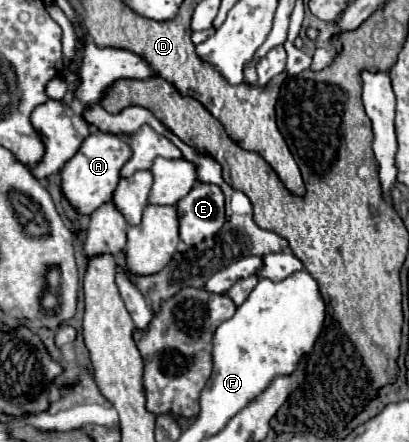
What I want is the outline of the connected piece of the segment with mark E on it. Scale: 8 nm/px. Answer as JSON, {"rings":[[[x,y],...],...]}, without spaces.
{"rings":[[[198,183],[176,205],[180,219],[180,239],[186,245],[196,245],[212,237],[224,225],[224,193],[218,185]]]}

